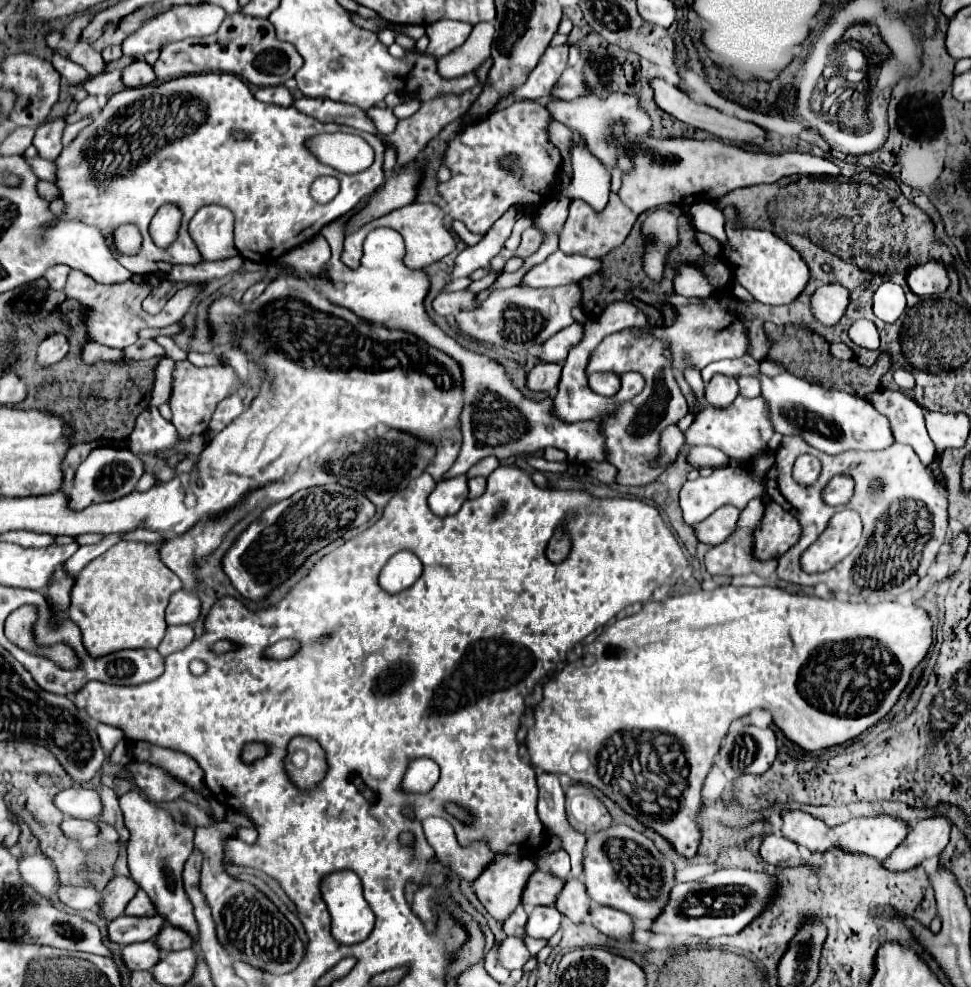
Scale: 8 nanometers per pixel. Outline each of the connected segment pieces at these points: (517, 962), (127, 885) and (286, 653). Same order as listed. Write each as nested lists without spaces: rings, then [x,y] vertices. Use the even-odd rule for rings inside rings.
[[[510,936],[498,946],[498,964],[506,966],[506,970],[520,970],[530,960],[530,952],[526,950],[522,938]]]
[[[114,876],[108,886],[102,890],[102,914],[106,920],[112,920],[122,914],[126,904],[134,898],[138,886],[132,882],[132,876]]]
[[[280,640],[276,644],[272,644],[266,650],[266,656],[270,658],[290,658],[300,650],[300,642],[298,640]]]

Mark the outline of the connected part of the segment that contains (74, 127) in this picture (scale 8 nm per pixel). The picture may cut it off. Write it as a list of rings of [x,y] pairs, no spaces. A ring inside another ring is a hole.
[[[84,118],[84,120],[80,120],[80,122],[76,122],[76,124],[70,124],[70,126],[66,126],[66,130],[64,130],[64,136],[62,136],[62,142],[64,142],[64,146],[68,146],[78,134],[80,134],[80,130],[84,130],[88,124],[90,124],[92,120],[90,118]]]

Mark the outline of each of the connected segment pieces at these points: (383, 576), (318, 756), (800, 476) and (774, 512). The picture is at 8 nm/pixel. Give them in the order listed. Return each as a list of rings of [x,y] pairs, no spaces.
[[[402,550],[402,552],[396,552],[382,568],[380,572],[380,586],[386,590],[386,592],[400,592],[408,586],[412,586],[422,574],[422,564],[420,560],[408,552],[408,550]]]
[[[296,736],[288,744],[288,756],[284,758],[284,768],[290,782],[294,782],[296,788],[314,790],[328,772],[324,748],[316,744],[314,738]]]
[[[802,454],[802,456],[796,458],[793,469],[793,478],[796,482],[804,486],[814,484],[818,474],[820,474],[820,462],[814,456]]]
[[[768,504],[764,520],[756,532],[757,545],[754,552],[760,560],[780,557],[784,550],[788,550],[792,544],[796,544],[800,536],[800,524],[798,520],[786,512],[780,504]]]

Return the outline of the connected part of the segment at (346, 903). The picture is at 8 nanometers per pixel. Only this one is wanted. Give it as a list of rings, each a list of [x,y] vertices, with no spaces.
[[[340,870],[340,872],[332,872],[332,874],[324,876],[322,882],[320,882],[320,892],[322,892],[322,898],[328,906],[330,918],[332,918],[332,936],[334,936],[336,942],[340,942],[340,944],[358,944],[364,938],[368,938],[376,918],[374,918],[368,902],[362,896],[360,878],[354,872]]]

